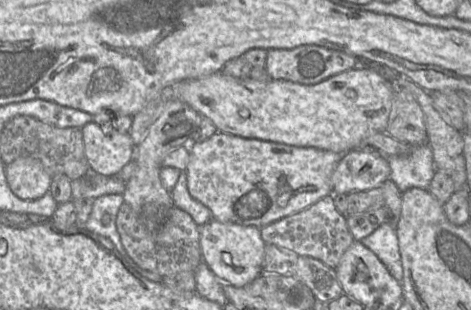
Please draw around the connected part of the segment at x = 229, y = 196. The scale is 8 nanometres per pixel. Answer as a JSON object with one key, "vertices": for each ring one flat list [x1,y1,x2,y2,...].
{"vertices":[[218,131,205,141,191,145,189,163,184,172,190,195,208,207,214,219,262,228,333,194,331,178,341,155,315,147,298,147]]}

